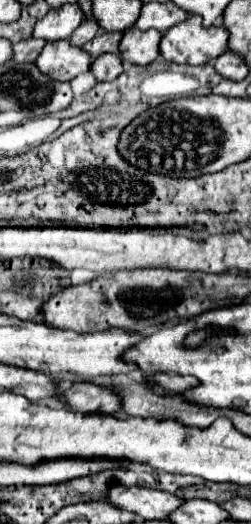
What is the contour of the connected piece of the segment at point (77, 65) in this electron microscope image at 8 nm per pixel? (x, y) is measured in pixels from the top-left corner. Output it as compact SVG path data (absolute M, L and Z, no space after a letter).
M58 40L58 42L46 42L36 64L38 68L42 68L42 72L54 76L54 80L64 82L72 80L82 72L88 72L92 56L82 48L68 44L68 40Z

